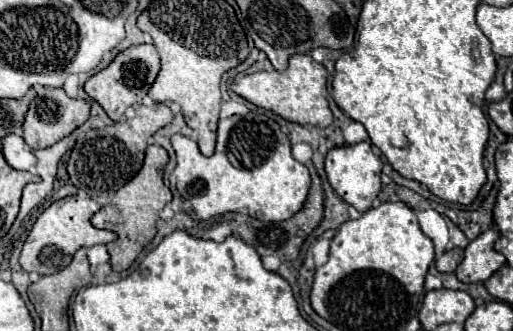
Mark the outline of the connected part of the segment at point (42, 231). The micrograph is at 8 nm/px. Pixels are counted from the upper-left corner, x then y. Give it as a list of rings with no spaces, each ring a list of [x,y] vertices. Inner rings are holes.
[[[67,196],[55,204],[51,204],[33,224],[23,250],[21,250],[21,258],[19,264],[23,266],[23,270],[27,272],[37,272],[37,274],[55,274],[59,270],[63,270],[65,266],[69,266],[73,254],[79,248],[91,248],[97,244],[107,244],[113,242],[117,238],[115,232],[111,230],[99,230],[91,224],[91,216],[99,210],[101,206],[91,200],[91,198],[79,198],[79,196]]]

